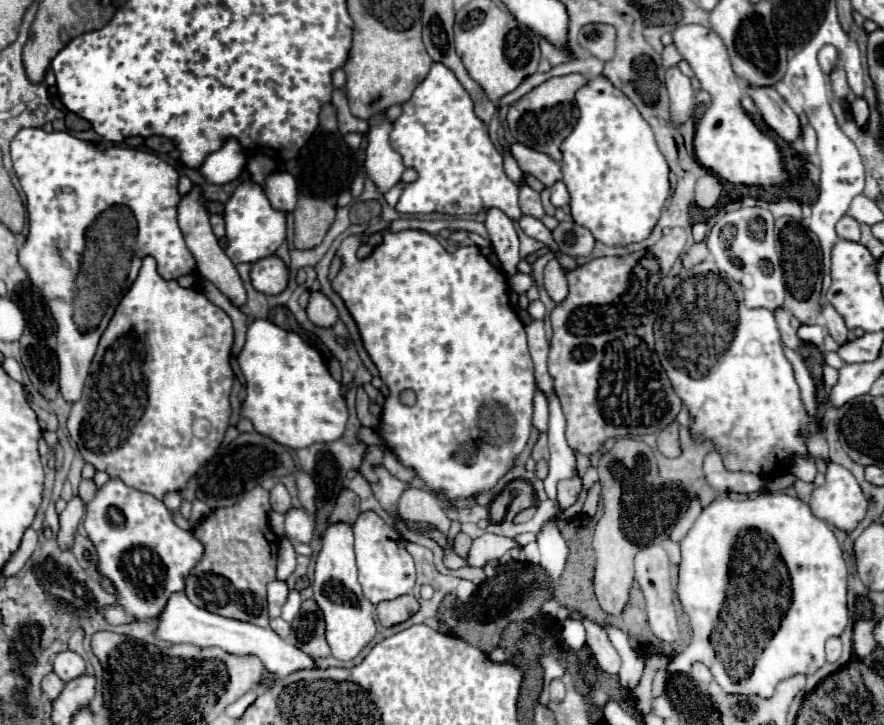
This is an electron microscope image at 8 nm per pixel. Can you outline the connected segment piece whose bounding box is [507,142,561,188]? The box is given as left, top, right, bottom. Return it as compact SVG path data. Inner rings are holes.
M517 142L507 144L507 150L511 152L511 156L517 160L519 168L525 174L535 176L547 188L561 178L561 166L559 166L559 162L551 160L551 156L547 156L543 152L537 152L533 148L527 148L523 144L517 144Z

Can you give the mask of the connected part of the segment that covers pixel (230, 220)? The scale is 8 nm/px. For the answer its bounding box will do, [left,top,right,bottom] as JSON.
[225,180,285,264]

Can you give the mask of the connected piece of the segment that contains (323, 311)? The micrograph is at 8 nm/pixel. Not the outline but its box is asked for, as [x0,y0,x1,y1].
[307,292,337,328]

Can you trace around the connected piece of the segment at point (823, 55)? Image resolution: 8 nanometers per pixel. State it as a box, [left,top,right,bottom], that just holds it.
[819,44,837,72]

